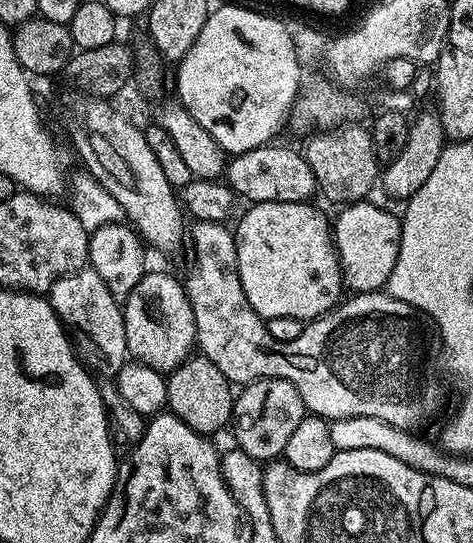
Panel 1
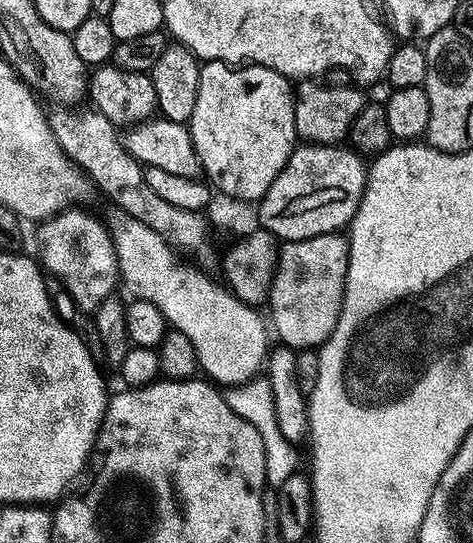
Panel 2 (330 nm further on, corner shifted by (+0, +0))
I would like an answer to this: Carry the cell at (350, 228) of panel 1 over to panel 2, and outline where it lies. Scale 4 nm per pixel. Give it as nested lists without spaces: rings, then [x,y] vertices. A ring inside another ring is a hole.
[[[331,232],[305,240],[289,240],[279,249],[276,273],[270,286],[267,311],[272,311],[270,328],[281,345],[297,350],[316,350],[338,326],[348,281],[348,242]]]

